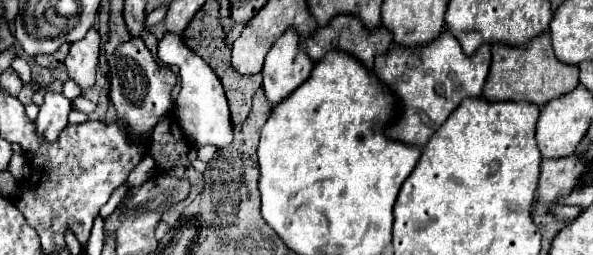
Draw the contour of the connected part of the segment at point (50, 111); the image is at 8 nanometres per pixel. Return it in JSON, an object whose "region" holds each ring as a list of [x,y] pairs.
{"region":[[[48,93],[44,103],[40,105],[40,113],[36,117],[36,133],[44,137],[48,143],[56,141],[62,129],[68,125],[68,113],[72,105],[62,93]]]}

